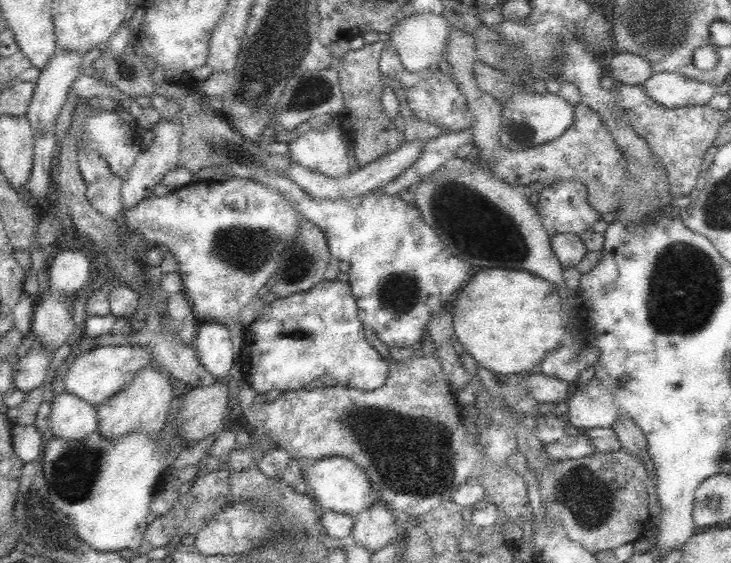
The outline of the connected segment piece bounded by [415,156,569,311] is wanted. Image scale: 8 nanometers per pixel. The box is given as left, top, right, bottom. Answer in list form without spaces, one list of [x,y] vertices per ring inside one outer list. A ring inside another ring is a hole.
[[[453,157],[446,160],[439,170],[432,176],[428,176],[416,185],[415,206],[418,207],[422,219],[436,231],[437,238],[440,238],[452,254],[458,258],[464,258],[466,262],[474,264],[478,272],[478,266],[482,268],[508,268],[508,270],[524,270],[547,280],[554,284],[564,300],[564,311],[569,309],[566,303],[566,284],[564,282],[564,271],[566,268],[554,254],[550,245],[551,236],[547,234],[543,224],[542,216],[534,206],[535,193],[529,186],[512,185],[499,178],[486,163],[475,157],[458,158]]]

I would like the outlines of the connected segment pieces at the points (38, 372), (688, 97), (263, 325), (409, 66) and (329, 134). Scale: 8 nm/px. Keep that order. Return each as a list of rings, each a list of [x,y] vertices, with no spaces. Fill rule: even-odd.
[[[36,340],[29,352],[13,364],[13,386],[24,393],[42,386],[51,358]]]
[[[656,72],[641,84],[646,94],[666,108],[680,108],[688,105],[708,105],[714,96],[714,85],[688,80],[675,72]]]
[[[338,279],[320,281],[314,288],[304,293],[297,293],[287,298],[278,298],[260,311],[257,318],[245,328],[243,345],[237,362],[241,366],[243,380],[257,394],[269,390],[298,390],[308,382],[330,376],[338,385],[356,390],[376,390],[388,380],[389,367],[365,340],[364,326],[358,318],[358,306],[350,283]]]
[[[414,14],[398,22],[392,32],[390,32],[390,42],[392,49],[398,51],[402,66],[411,73],[418,72],[423,68],[447,66],[445,62],[445,50],[447,45],[449,22],[442,16],[435,14]]]
[[[334,119],[324,132],[308,128],[296,142],[292,142],[291,162],[328,178],[338,179],[351,174],[348,143],[340,126],[339,121]]]

